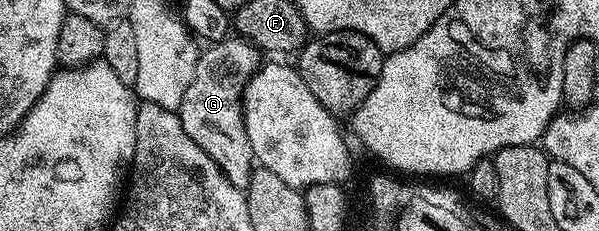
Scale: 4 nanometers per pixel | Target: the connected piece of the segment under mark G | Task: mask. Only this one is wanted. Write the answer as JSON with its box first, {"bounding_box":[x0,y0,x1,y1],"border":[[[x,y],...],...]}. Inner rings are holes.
{"bounding_box":[179,37,259,189],"border":[[[240,37],[218,39],[206,47],[209,48],[198,54],[191,85],[187,85],[187,93],[183,93],[179,108],[183,129],[187,129],[187,135],[195,145],[216,161],[231,185],[244,189],[249,186],[255,160],[245,128],[243,88],[259,66],[259,51],[248,39]]]}

